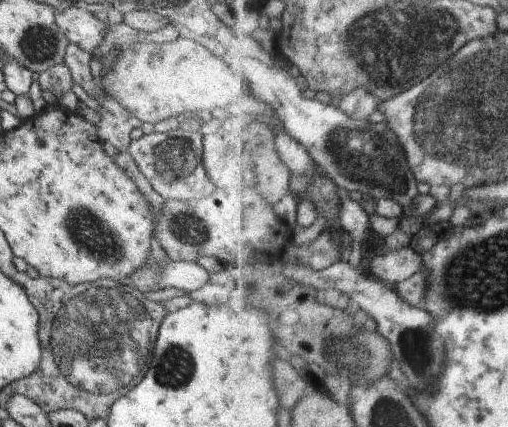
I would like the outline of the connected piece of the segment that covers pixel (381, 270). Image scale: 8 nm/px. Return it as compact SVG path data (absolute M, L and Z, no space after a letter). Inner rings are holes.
M405 247L374 257L369 264L369 274L394 287L424 270L424 258L413 248Z

